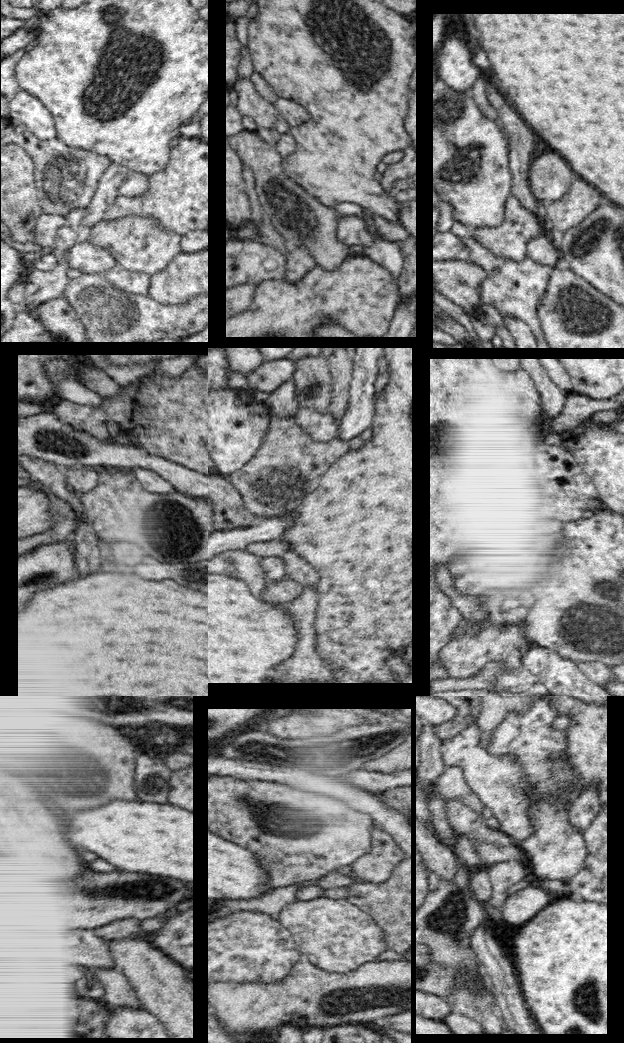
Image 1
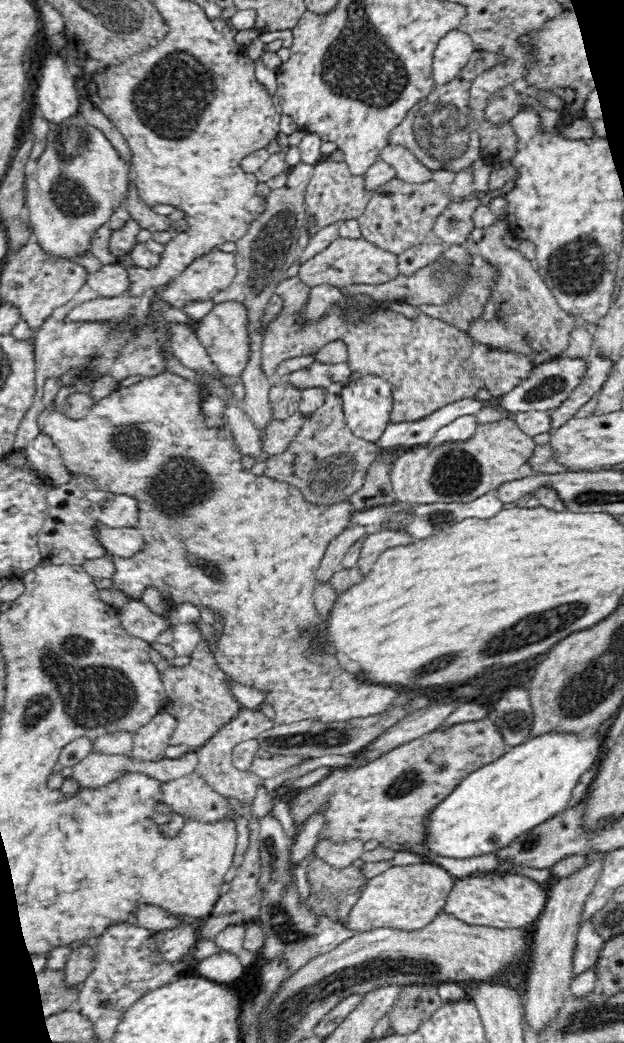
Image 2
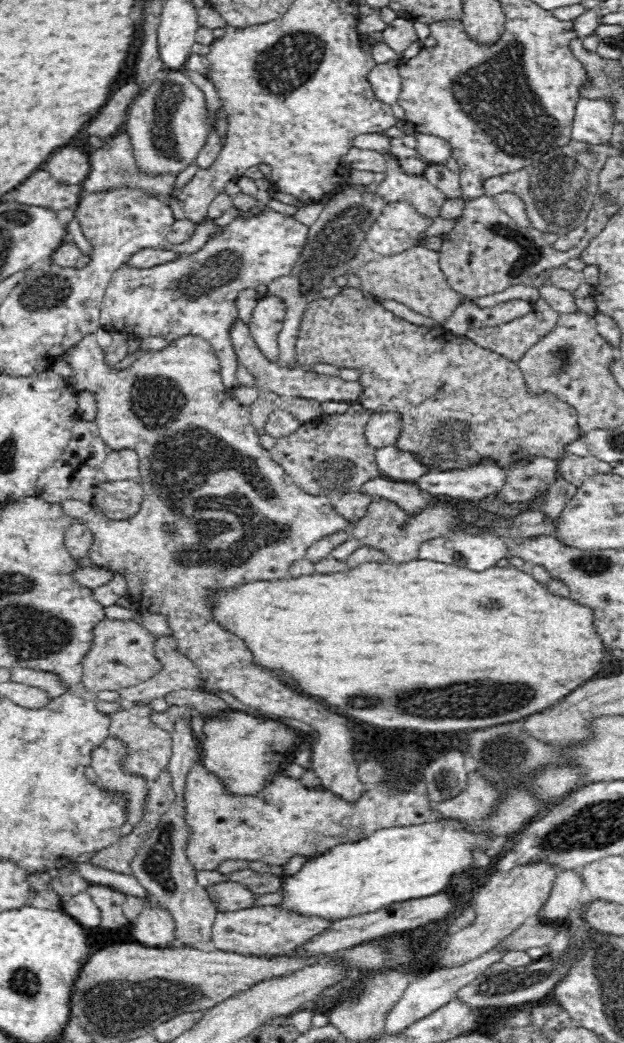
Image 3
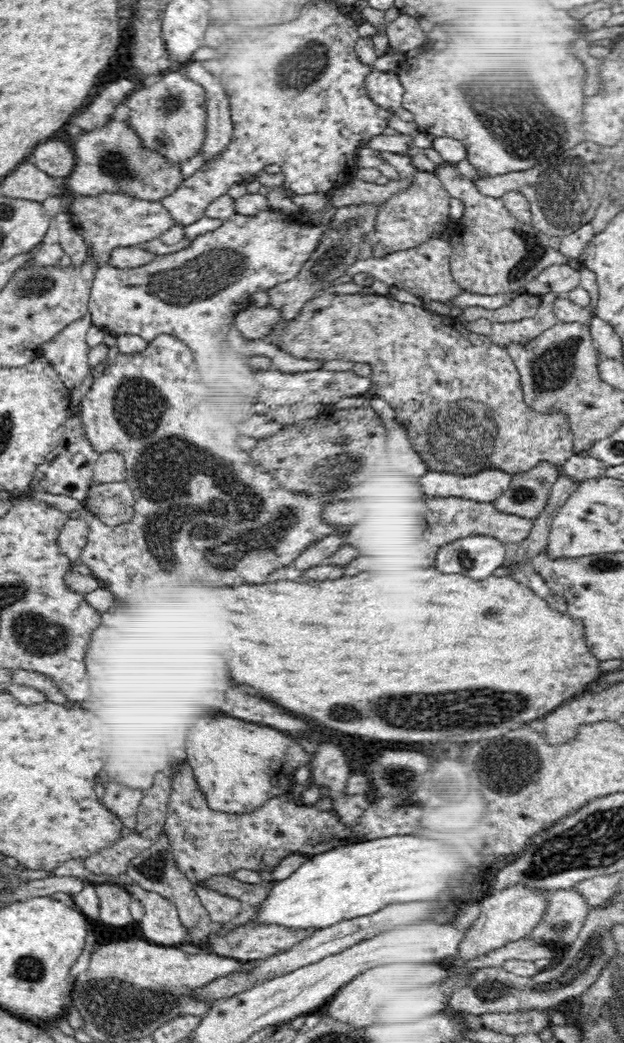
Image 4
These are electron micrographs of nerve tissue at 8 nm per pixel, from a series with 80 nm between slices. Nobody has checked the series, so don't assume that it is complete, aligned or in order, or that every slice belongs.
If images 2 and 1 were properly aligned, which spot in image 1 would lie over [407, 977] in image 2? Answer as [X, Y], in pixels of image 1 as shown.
[354, 1012]

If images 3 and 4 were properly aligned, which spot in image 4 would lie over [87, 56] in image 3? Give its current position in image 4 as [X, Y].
[75, 52]

